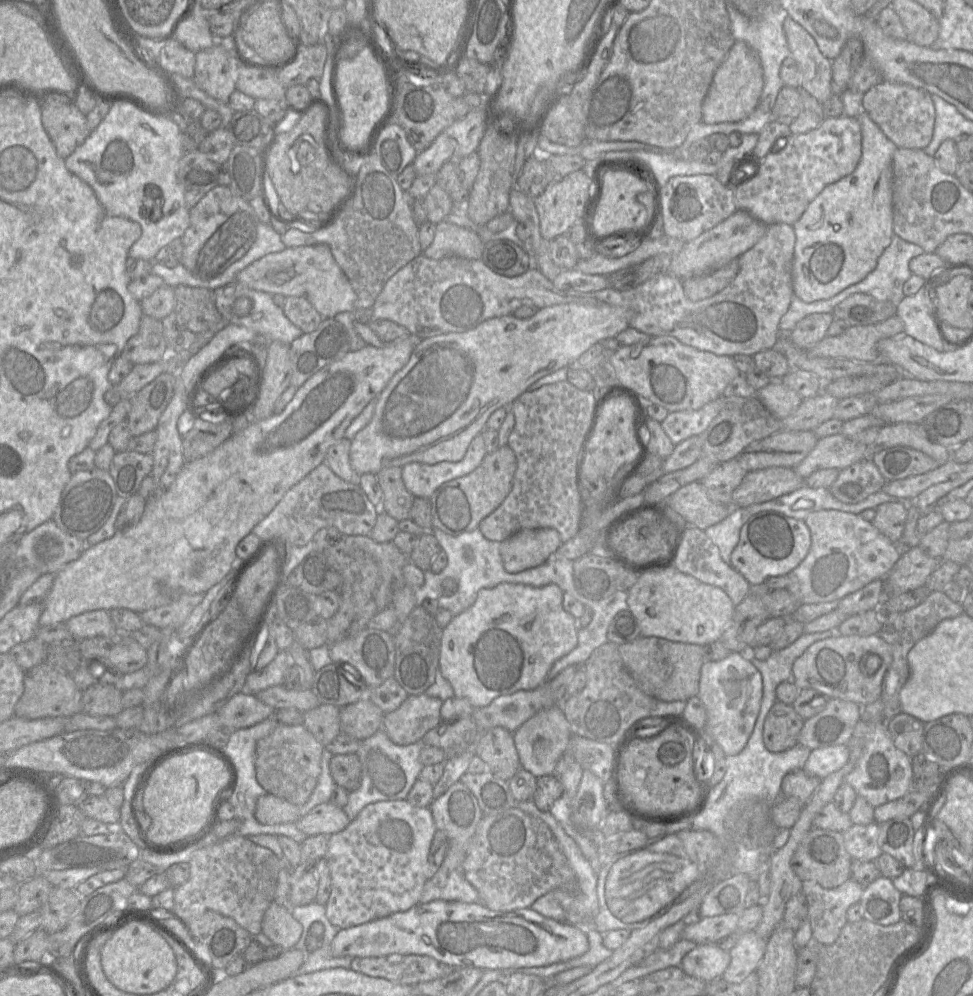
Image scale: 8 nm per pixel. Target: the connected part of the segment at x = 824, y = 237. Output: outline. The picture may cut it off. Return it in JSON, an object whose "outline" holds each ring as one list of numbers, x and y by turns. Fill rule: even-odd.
{"outline":[[862,111,857,116,862,132,862,156,856,169,849,175,843,177,835,183,826,186,819,195,808,205,801,218,794,224,796,243,793,260,793,294,806,303,829,299,844,289,862,281,877,266,878,260,883,251,890,245,893,231,893,155,898,148,880,129,880,127]]}

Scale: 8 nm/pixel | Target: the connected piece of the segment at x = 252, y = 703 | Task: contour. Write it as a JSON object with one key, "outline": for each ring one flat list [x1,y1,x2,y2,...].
{"outline":[[240,692,235,694,218,711,222,728,235,731,251,727,273,716,275,709,262,701,256,695]]}

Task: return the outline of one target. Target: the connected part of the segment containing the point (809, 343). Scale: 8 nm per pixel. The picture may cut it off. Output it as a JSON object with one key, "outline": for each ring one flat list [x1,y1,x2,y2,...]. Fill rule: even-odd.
{"outline":[[813,313,801,319,789,333,789,339,800,349,809,349,827,335,834,320,832,313]]}

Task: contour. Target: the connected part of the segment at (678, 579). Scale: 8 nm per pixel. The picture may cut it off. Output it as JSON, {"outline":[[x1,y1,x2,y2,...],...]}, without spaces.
{"outline":[[673,566,639,575,636,583,628,590,627,603,629,610,638,621,641,636,655,636,673,642,701,646,720,639,732,620,735,607,730,597,721,588,703,583]]}

